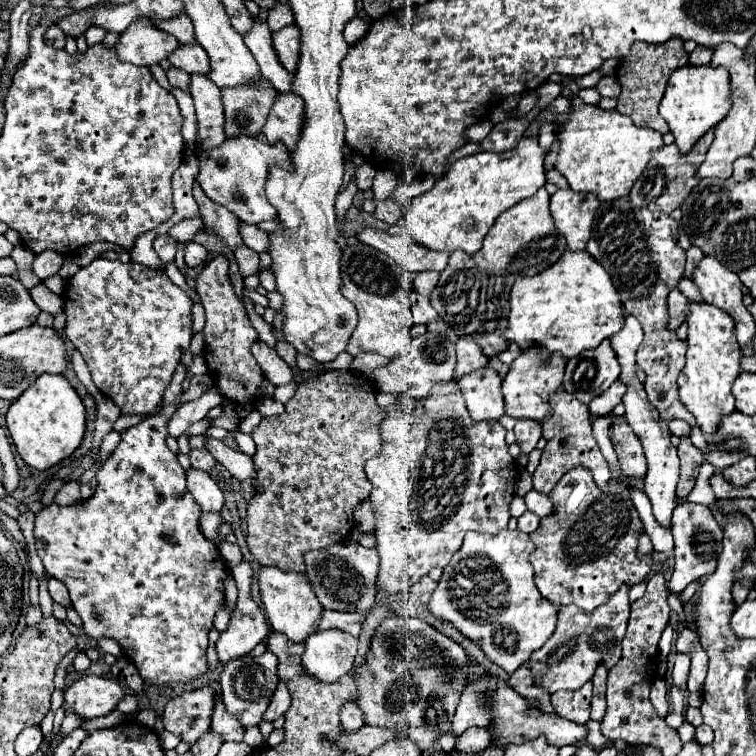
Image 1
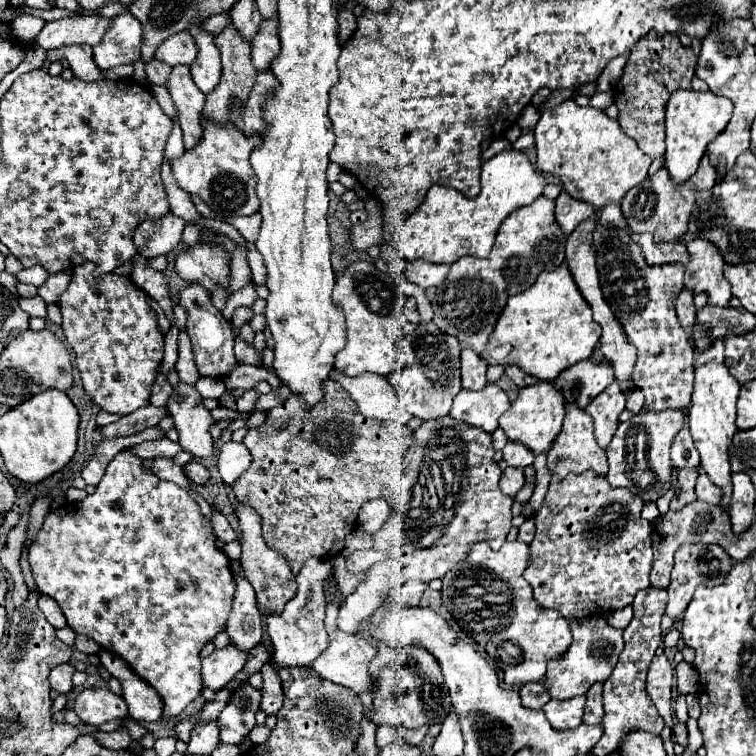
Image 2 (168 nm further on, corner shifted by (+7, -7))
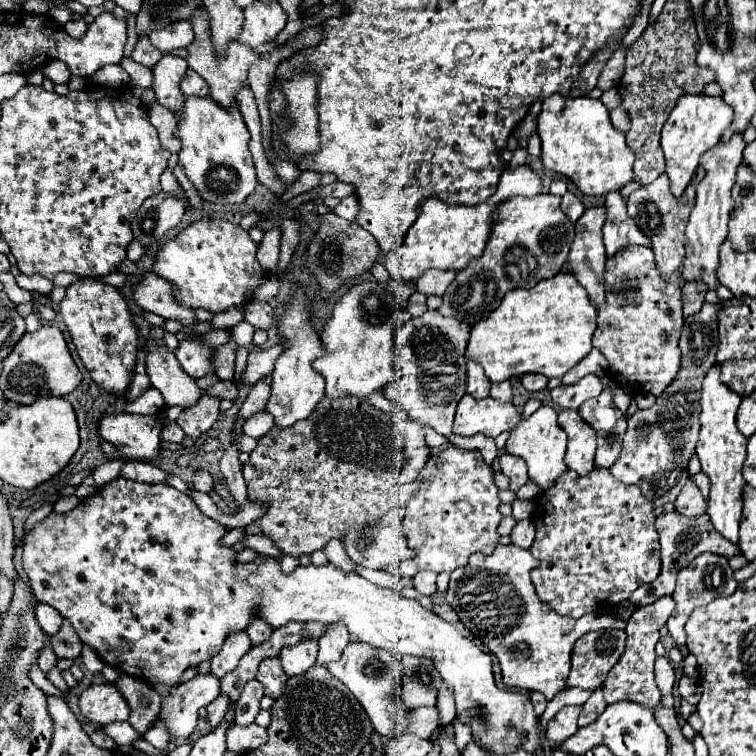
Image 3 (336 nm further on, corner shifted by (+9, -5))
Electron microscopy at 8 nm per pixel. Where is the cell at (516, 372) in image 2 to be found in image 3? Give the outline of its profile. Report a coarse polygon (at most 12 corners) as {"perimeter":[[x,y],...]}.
{"perimeter":[[525,374],[523,386],[531,392],[545,390],[549,378]]}

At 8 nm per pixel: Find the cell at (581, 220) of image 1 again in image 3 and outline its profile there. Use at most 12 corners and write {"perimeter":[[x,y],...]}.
{"perimeter":[[571,192],[563,196],[561,208],[577,222],[585,212],[583,202]]}

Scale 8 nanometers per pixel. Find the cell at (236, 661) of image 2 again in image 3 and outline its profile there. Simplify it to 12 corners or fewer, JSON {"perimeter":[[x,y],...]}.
{"perimeter":[[197,674],[161,698],[159,720],[175,740],[197,728],[219,678]]}

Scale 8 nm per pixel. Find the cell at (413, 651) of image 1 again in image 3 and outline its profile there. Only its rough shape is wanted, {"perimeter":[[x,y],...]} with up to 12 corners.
{"perimeter":[[405,656],[401,698],[433,706],[441,676],[429,658]]}

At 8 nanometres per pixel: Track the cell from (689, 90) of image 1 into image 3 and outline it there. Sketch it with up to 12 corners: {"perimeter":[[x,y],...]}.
{"perimeter":[[685,94],[661,132],[673,196],[731,126],[721,98]]}

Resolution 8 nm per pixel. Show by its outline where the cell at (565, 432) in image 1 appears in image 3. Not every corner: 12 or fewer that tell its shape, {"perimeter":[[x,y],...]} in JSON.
{"perimeter":[[563,410],[565,462],[581,476],[593,470],[595,432],[577,410]]}

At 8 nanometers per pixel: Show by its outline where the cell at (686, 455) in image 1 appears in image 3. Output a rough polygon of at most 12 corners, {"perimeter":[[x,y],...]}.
{"perimeter":[[691,480],[683,486],[675,506],[687,518],[707,510],[705,498]]}

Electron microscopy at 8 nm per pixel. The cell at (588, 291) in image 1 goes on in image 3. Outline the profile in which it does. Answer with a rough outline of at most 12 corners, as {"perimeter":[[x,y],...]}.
{"perimeter":[[573,274],[509,292],[471,328],[491,382],[561,378],[597,310]]}

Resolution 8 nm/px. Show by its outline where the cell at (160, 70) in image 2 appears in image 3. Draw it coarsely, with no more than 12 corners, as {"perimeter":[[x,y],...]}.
{"perimeter":[[139,36],[131,58],[147,68],[161,60],[147,36]]}

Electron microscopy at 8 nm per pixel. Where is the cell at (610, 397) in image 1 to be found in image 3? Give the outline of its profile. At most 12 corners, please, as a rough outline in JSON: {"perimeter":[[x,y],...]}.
{"perimeter":[[613,386],[577,412],[597,432],[595,468],[611,468],[621,454],[625,416]]}

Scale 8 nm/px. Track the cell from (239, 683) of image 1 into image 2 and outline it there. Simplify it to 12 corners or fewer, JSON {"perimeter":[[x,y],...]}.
{"perimeter":[[243,682],[217,718],[221,742],[241,744],[255,726],[261,690]]}

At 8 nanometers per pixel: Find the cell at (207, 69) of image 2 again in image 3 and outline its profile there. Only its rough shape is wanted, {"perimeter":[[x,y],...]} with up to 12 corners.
{"perimeter":[[191,68],[181,78],[183,96],[207,96],[205,80]]}

